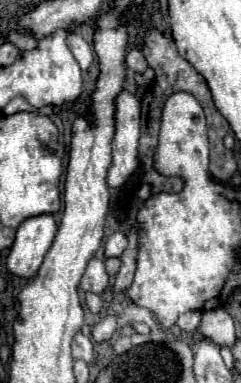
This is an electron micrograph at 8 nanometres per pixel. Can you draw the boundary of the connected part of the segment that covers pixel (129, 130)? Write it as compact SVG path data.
M130 92L116 98L116 136L112 140L112 166L108 170L108 186L120 188L138 166L140 138L140 102Z

